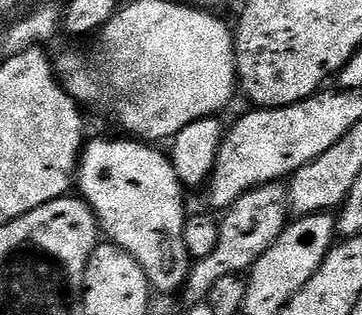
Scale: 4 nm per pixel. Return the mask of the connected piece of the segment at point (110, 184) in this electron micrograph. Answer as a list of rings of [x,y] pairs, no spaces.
[[[124,138],[128,140],[92,140],[89,139],[87,143],[83,145],[83,151],[79,160],[78,169],[78,188],[80,186],[79,195],[92,207],[92,211],[96,213],[96,218],[100,222],[100,226],[103,235],[107,237],[111,243],[116,244],[122,250],[126,250],[134,259],[138,262],[138,266],[142,266],[142,270],[146,274],[149,285],[157,293],[160,292],[176,292],[179,293],[185,282],[188,281],[188,270],[190,267],[190,257],[186,250],[186,242],[184,241],[184,222],[186,219],[186,211],[184,212],[184,195],[186,195],[186,189],[181,184],[178,174],[174,174],[174,166],[171,159],[167,155],[164,156],[159,152],[159,147],[149,146],[144,142],[137,142],[132,138]]]

